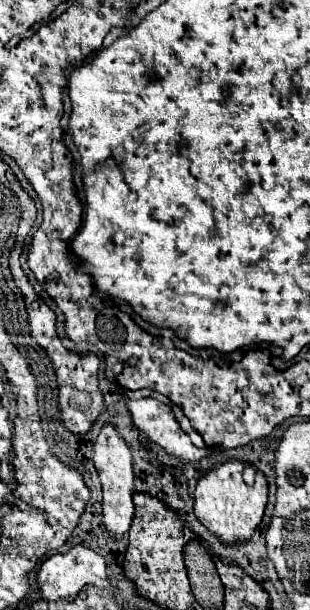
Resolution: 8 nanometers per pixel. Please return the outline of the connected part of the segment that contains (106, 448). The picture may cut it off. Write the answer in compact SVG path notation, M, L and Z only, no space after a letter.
M105 423L101 427L101 433L93 445L93 463L99 473L101 489L103 489L103 523L109 529L109 533L119 539L125 535L131 527L133 519L133 467L131 467L131 449L125 443L125 439L117 433L117 427L111 423Z

